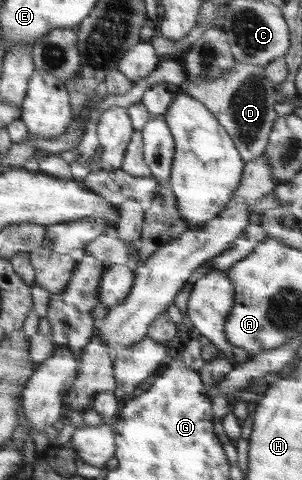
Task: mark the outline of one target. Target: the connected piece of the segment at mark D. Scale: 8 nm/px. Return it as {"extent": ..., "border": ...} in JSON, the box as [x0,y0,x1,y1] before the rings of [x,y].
{"extent":[180,60,279,164],"border":[[[234,60],[234,66],[224,71],[213,82],[195,84],[185,79],[180,91],[190,95],[211,111],[217,121],[231,135],[241,160],[245,164],[263,155],[268,149],[268,137],[279,119],[274,106],[277,103],[276,87],[273,81],[264,76],[262,65],[249,65]]]}

